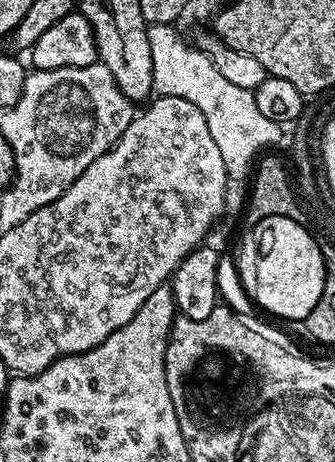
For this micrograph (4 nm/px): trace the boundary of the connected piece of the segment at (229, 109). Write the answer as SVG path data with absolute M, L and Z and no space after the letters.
M150 24L147 28L154 92L158 95L184 97L197 105L206 116L209 133L221 149L228 174L233 177L245 172L248 174L251 169L249 163L258 158L261 149L270 148L283 133L282 126L258 112L254 92L238 88L233 81L226 80L212 59L188 42L186 44L175 28L174 24Z

